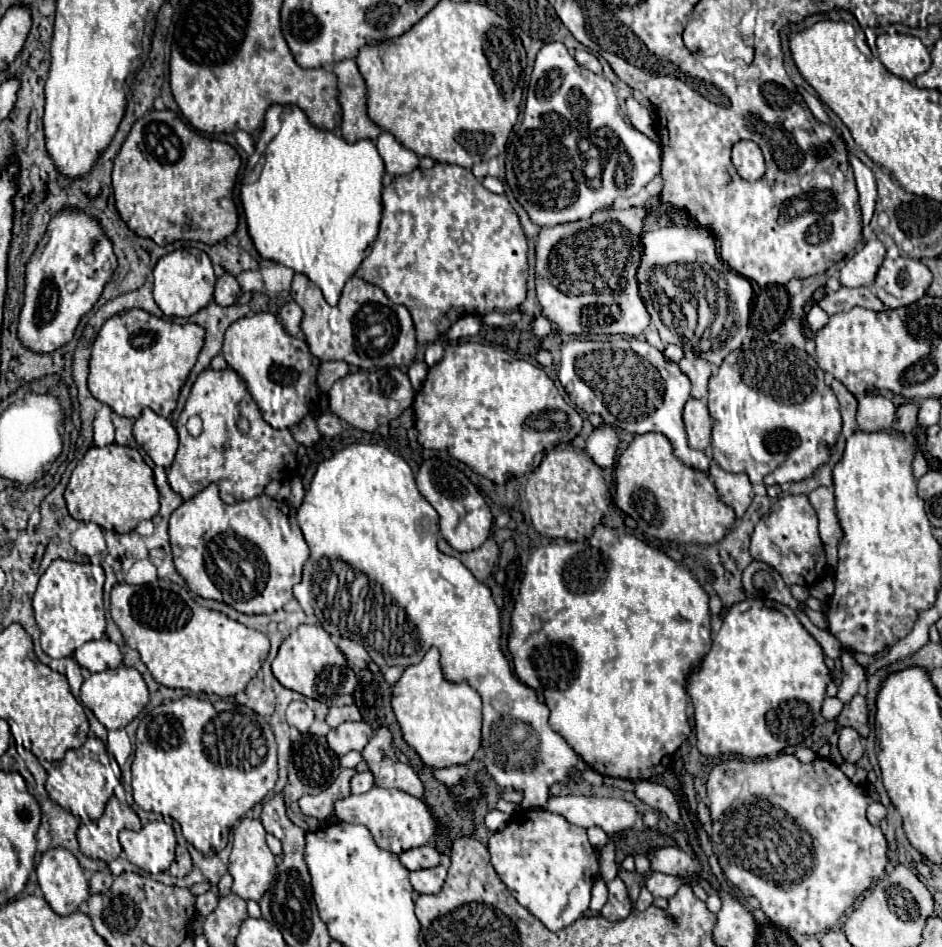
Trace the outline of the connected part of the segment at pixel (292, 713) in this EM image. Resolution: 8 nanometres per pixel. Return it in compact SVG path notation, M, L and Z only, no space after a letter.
M291 702L287 708L287 722L289 726L297 728L301 734L309 732L313 724L313 710L305 702Z

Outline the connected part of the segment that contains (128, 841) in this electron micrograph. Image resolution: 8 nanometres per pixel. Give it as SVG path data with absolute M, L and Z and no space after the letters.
M149 822L137 832L121 830L119 842L127 860L153 876L169 870L175 858L175 832L165 822Z

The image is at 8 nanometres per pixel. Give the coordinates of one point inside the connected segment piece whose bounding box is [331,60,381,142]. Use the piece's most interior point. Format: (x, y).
(355, 125)

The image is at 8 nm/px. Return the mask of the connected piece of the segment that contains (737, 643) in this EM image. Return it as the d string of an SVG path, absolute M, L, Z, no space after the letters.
M747 598L733 604L725 614L719 632L713 636L711 650L701 660L699 672L691 674L687 686L695 706L699 752L705 756L733 752L763 758L807 740L821 716L825 688L831 682L831 672L823 660L825 654L821 646L805 630L789 606L765 598Z

